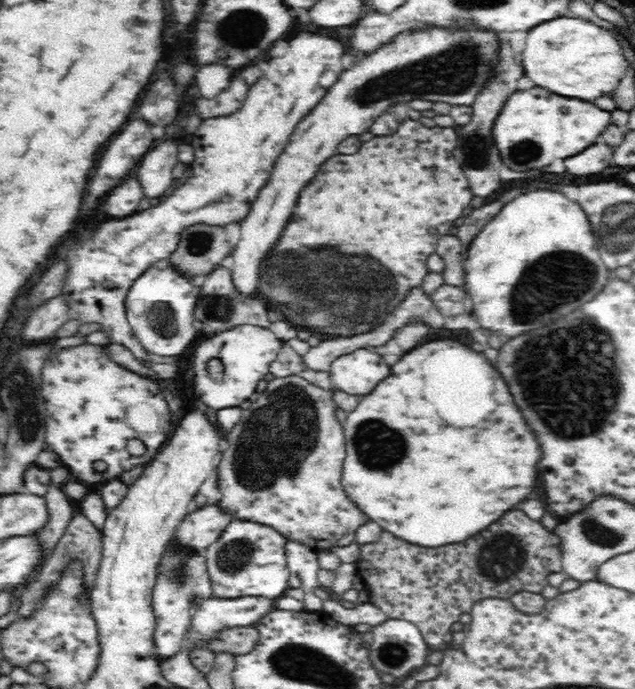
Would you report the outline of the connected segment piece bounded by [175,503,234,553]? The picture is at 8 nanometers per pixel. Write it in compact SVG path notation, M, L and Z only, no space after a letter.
M218 503L206 505L190 512L176 526L175 538L178 538L183 546L191 546L193 550L202 553L207 546L220 538L226 526L233 521L233 516Z

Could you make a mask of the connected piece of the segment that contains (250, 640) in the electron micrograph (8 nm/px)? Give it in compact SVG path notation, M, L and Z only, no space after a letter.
M255 625L239 626L222 631L221 635L207 646L207 649L214 653L233 652L236 655L243 655L252 652L259 640L259 632Z

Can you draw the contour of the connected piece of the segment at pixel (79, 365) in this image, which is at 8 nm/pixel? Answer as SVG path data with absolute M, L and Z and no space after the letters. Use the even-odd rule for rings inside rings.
M86 343L80 346L60 349L56 353L56 356L54 356L54 360L46 362L46 366L44 366L44 370L42 370L42 398L44 398L46 412L48 412L48 414L46 414L46 442L48 442L48 446L50 446L56 454L60 454L60 460L63 462L62 466L68 466L68 470L72 472L74 478L88 484L94 484L94 482L105 483L114 478L118 478L123 472L132 469L134 466L147 465L171 438L172 430L175 429L177 423L173 421L173 415L168 408L168 402L166 402L162 392L159 385L153 382L153 380L146 380L146 378L134 374L134 372L130 372L130 369L118 366L118 363L114 364L114 361L110 359L106 347L88 345L88 343ZM132 439L138 439L144 443L146 452L143 455L134 456L128 453L126 444Z

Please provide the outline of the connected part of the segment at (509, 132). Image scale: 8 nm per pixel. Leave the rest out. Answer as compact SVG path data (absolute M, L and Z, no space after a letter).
M540 88L514 92L492 126L492 140L503 164L516 172L534 168L545 170L554 158L570 158L572 154L578 154L586 146L594 144L596 138L611 124L610 111L602 110L590 102L560 98Z

